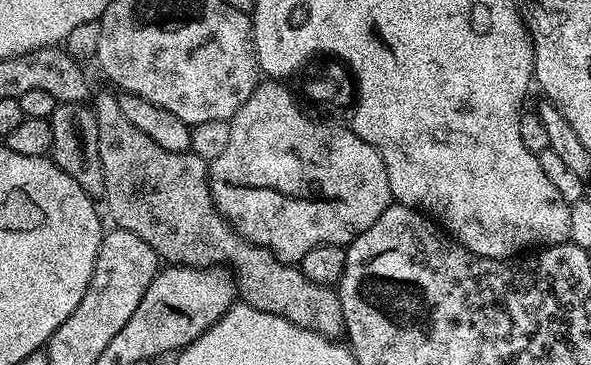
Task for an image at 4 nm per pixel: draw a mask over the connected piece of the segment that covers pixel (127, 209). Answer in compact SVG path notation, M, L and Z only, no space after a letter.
M108 91L98 92L90 106L98 121L98 157L102 157L102 173L106 177L102 199L108 202L108 215L116 222L113 224L121 231L134 233L134 237L142 237L142 241L146 241L146 245L150 245L165 264L186 267L229 265L234 270L238 295L243 302L254 309L262 309L262 313L274 313L302 329L329 337L339 336L344 329L344 318L337 288L318 285L303 275L299 266L284 262L270 249L240 235L221 215L212 199L208 184L209 164L191 151L170 153L162 149L162 145L150 141L150 137L140 132L126 118L126 113L122 113L119 98Z

